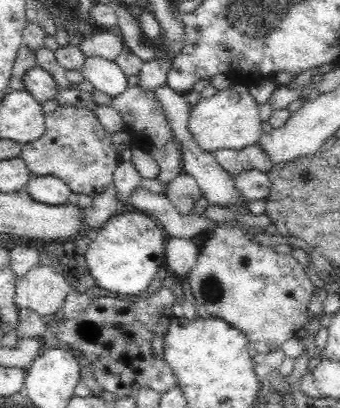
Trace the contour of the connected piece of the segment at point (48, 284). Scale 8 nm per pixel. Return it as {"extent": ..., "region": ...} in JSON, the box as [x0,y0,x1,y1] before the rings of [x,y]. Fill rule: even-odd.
{"extent":[16,264,71,319],"region":[[[38,264],[31,268],[22,278],[16,279],[16,307],[18,309],[30,308],[47,319],[49,315],[54,315],[62,309],[71,291],[70,285],[62,275],[58,274],[52,267]]]}

